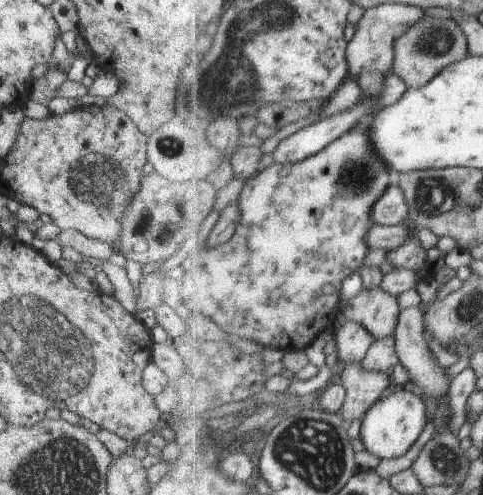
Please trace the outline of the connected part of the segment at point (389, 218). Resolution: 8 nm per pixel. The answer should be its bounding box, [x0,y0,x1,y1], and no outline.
[373,180,411,226]

